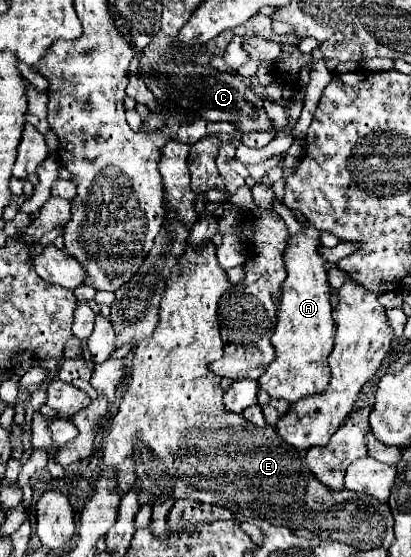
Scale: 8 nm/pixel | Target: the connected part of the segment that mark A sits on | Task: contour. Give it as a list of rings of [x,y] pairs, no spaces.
[[[303,225],[303,231],[287,237],[287,247],[283,253],[285,259],[285,269],[287,269],[287,279],[281,283],[281,295],[275,301],[277,303],[277,327],[271,337],[271,343],[275,347],[275,359],[267,367],[267,371],[259,377],[261,389],[265,389],[273,399],[285,399],[287,403],[295,403],[307,395],[315,395],[319,391],[327,389],[329,383],[329,363],[327,355],[331,353],[333,339],[335,339],[335,323],[331,317],[331,287],[327,283],[327,271],[325,271],[325,261],[319,253],[321,247],[321,231],[315,229],[313,225]]]

